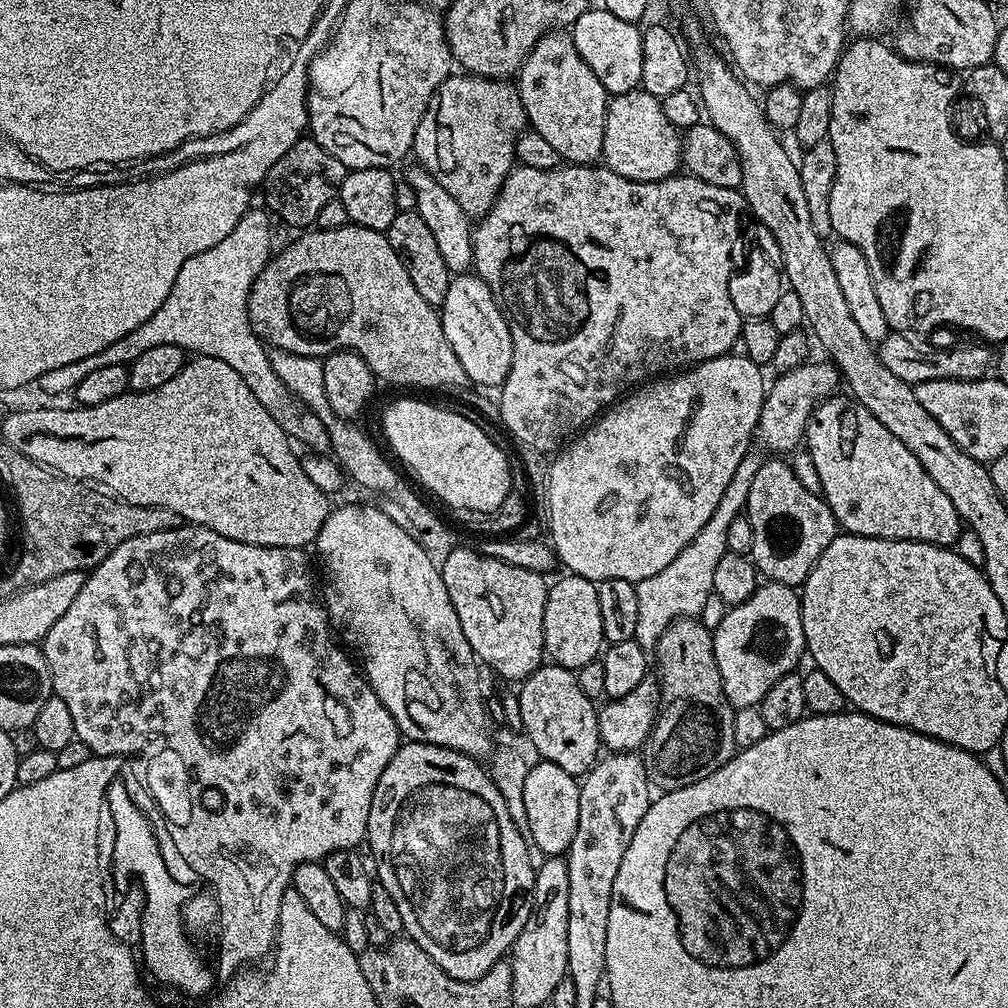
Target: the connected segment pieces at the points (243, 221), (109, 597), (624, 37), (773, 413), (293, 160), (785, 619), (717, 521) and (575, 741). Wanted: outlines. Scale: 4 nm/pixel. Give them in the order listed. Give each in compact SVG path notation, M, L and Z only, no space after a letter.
M252 206L244 211L242 218L238 218L238 226L234 226L234 230L230 230L230 234L222 238L222 242L217 242L215 246L210 246L210 250L202 250L202 254L194 254L194 258L186 258L186 262L182 262L182 270L178 270L178 278L170 286L170 294L166 294L166 302L162 302L162 306L158 306L158 310L154 310L154 314L146 318L146 322L142 322L138 330L130 330L130 334L118 338L118 342L106 346L106 350L90 358L82 358L82 362L70 362L70 366L58 366L58 370L46 370L46 374L36 379L35 387L41 388L48 396L60 396L63 392L71 393L78 386L78 382L86 378L86 374L92 373L93 370L102 370L102 366L119 364L127 366L134 362L134 358L138 358L138 354L146 354L146 350L154 346L178 346L183 348L185 353L218 358L226 362L226 366L238 370L246 386L254 390L254 398L258 398L258 402L266 406L270 418L274 418L274 422L282 426L282 430L289 438L297 445L305 444L312 452L331 453L330 434L324 429L324 423L303 407L292 395L292 391L284 385L282 378L274 374L272 358L266 351L265 341L252 331L252 323L248 317L250 290L258 274L262 274L262 270L274 255L272 220L262 209L256 207Z
M187 522L181 523L178 528L135 536L126 542L122 542L103 562L97 564L87 573L82 590L78 590L78 598L74 598L70 610L66 610L66 614L62 614L62 618L58 618L58 622L54 622L54 626L50 626L50 630L42 641L42 651L48 660L50 674L52 675L52 691L58 698L62 698L62 702L66 702L70 715L74 717L76 739L86 742L86 746L90 746L93 754L98 756L115 756L117 758L141 756L142 759L149 760L152 763L148 768L149 776L146 788L151 798L153 796L156 799L159 815L166 814L171 818L176 835L176 844L180 844L180 852L184 852L184 856L188 856L188 860L192 860L192 864L196 864L196 868L200 868L200 872L204 872L204 876L216 880L216 889L220 893L220 903L223 909L224 930L222 938L224 938L224 942L220 944L220 950L222 950L222 956L220 956L222 966L220 968L224 968L224 970L232 970L235 967L243 969L247 965L247 960L260 960L264 955L267 957L273 951L276 943L276 928L280 925L280 903L284 897L284 891L292 883L292 875L299 864L322 862L338 850L346 850L347 848L356 850L361 847L359 844L365 843L368 834L368 819L370 818L370 802L374 798L374 786L378 786L378 778L382 778L382 770L386 770L390 758L394 758L394 754L400 749L402 743L400 727L394 722L390 710L386 710L386 706L382 706L378 694L374 694L374 690L364 679L363 671L357 667L351 655L348 657L338 645L332 644L334 628L328 619L328 610L324 606L321 593L318 591L318 580L316 584L315 578L312 577L312 564L308 561L308 554L302 548L267 548L246 542L234 542L234 538L222 538L222 534L214 534L214 530L204 528L200 524Z
M603 6L589 7L582 18L572 23L570 35L578 54L582 54L582 62L594 70L598 82L612 96L626 94L630 90L640 88L642 78L642 38L641 29L636 24L622 22L622 18L610 14Z
M831 361L805 362L788 372L777 375L775 382L765 391L762 410L759 412L756 440L770 454L788 454L797 449L805 434L813 410L823 400L835 395L842 382L839 368Z
M302 138L278 162L274 162L264 179L262 192L265 192L274 203L280 207L280 216L288 224L304 230L315 225L318 210L326 206L326 202L337 199L340 187L344 181L346 169L334 154L330 154L316 140Z
M761 583L746 598L746 602L733 604L722 618L720 625L712 632L712 649L718 662L718 674L722 674L722 686L726 698L735 709L755 708L762 698L766 698L770 686L778 682L786 674L797 671L796 663L800 655L805 655L804 631L802 630L802 614L797 589L790 584Z
M756 450L749 451L747 456L738 462L738 470L734 470L734 478L730 478L730 486L726 486L726 494L722 494L722 502L718 502L718 510L698 530L698 534L688 543L686 550L666 566L666 570L658 570L651 578L646 578L636 585L638 594L638 630L635 640L638 646L646 650L655 649L658 638L675 620L699 617L702 606L706 606L706 598L710 598L714 586L714 570L718 567L718 561L722 559L728 550L726 533L730 530L730 522L741 515L747 509L750 498L750 486L758 470L762 470L765 457L759 456Z
M551 662L545 663L543 666L537 668L534 674L530 674L520 685L520 690L518 689L518 697L521 704L522 712L522 726L523 726L523 735L528 735L528 740L530 743L536 747L537 757L540 760L549 760L554 762L554 766L562 766L562 770L566 770L566 774L575 776L577 778L583 777L585 772L588 772L590 769L595 766L598 757L602 752L602 745L600 742L600 731L598 730L598 708L594 701L591 700L586 694L582 694L582 686L578 686L576 681L576 674L573 669L570 668L561 668L559 664L553 664Z

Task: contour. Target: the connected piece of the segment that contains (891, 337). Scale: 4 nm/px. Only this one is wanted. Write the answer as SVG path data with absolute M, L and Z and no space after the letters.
M890 330L886 338L878 342L878 355L882 366L886 366L890 374L913 386L935 380L982 380L993 371L998 356L993 349L992 352L988 349L991 347L987 343L975 343L964 344L961 348L939 348L931 344L928 338L917 338L907 332Z

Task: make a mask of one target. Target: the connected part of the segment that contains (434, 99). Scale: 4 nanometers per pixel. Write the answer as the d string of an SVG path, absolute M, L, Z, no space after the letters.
M453 74L438 86L426 106L426 114L422 114L422 122L418 122L416 137L412 143L414 156L420 159L417 160L419 167L426 169L454 197L454 202L462 206L467 216L479 218L494 206L505 178L512 173L517 163L516 140L528 127L528 115L520 101L519 87L515 83L491 80L485 76Z

